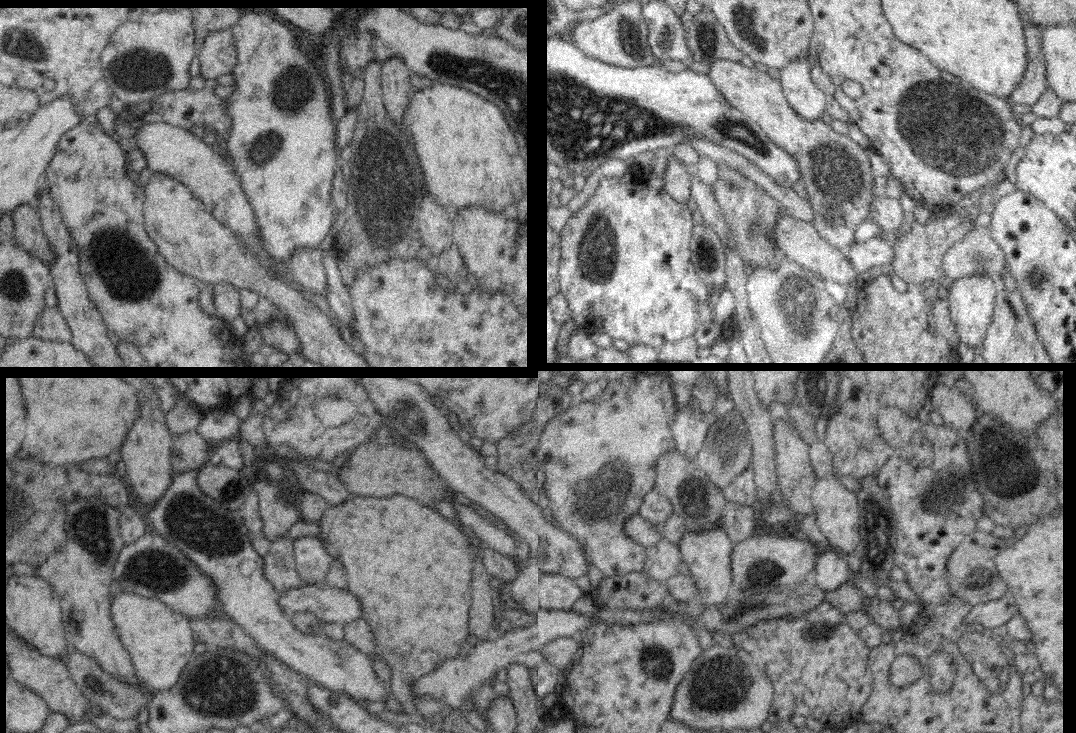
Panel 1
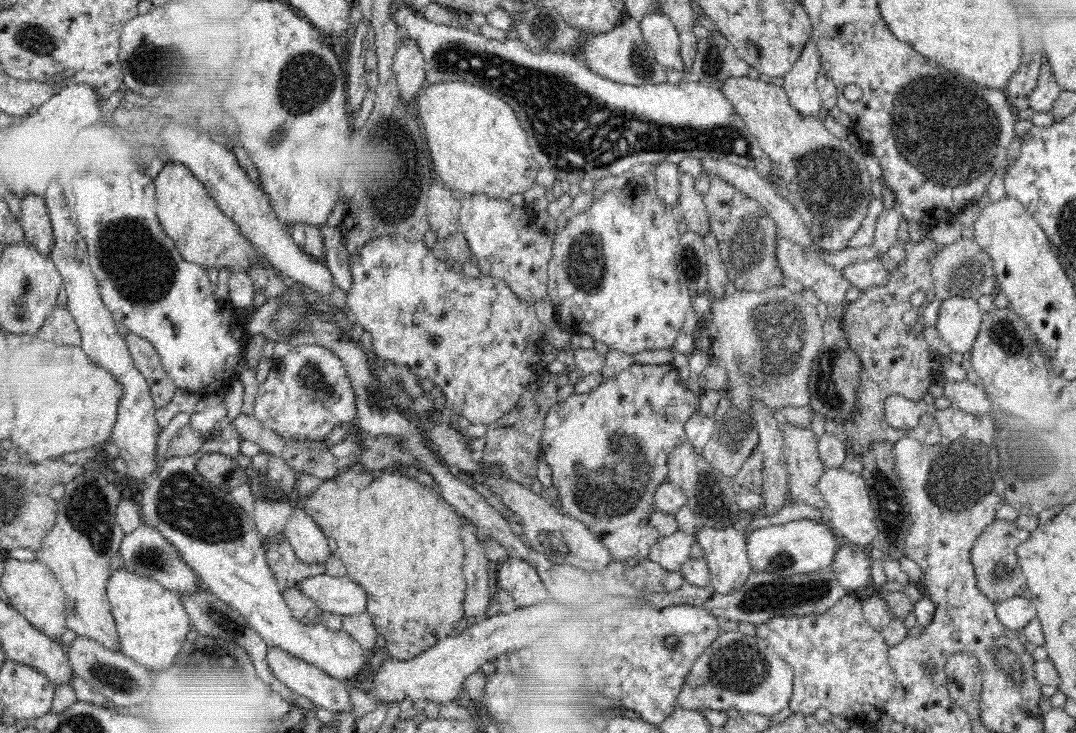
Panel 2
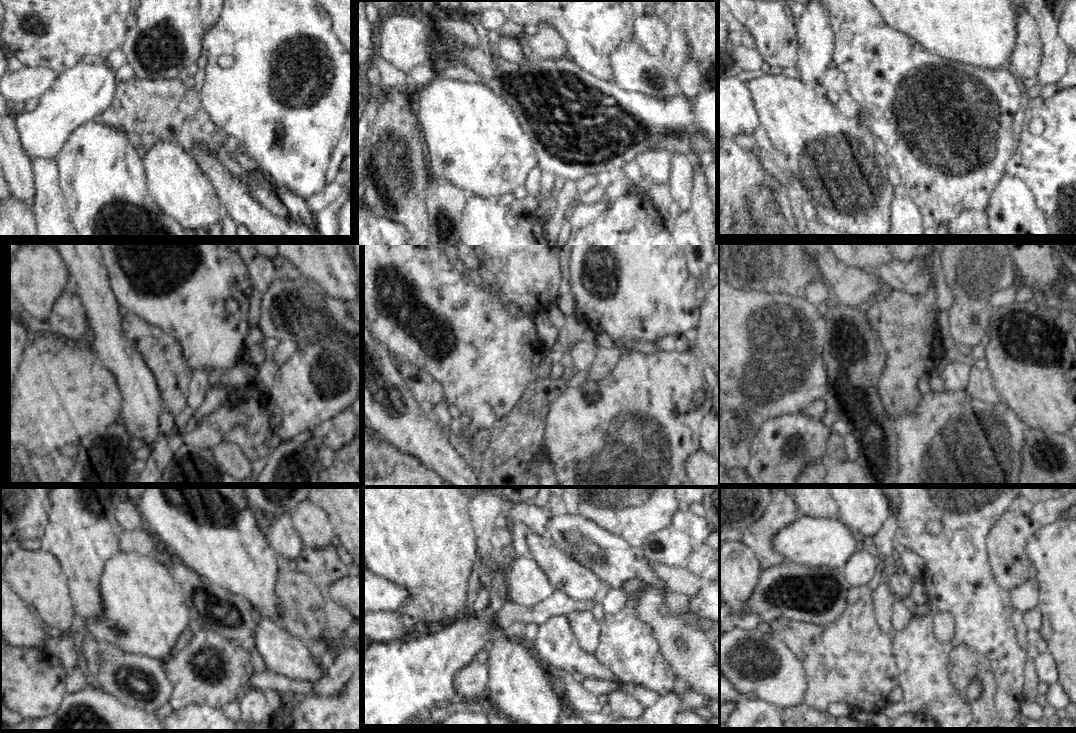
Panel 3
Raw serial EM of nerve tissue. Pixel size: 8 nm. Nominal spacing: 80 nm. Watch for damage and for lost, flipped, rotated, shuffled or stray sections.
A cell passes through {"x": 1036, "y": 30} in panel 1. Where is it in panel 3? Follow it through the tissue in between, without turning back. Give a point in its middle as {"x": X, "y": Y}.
{"x": 1025, "y": 61}

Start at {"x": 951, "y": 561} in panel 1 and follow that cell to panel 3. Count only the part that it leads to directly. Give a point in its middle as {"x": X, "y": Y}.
{"x": 1007, "y": 544}

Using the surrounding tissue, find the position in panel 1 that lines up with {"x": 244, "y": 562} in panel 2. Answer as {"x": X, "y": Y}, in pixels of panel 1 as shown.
{"x": 249, "y": 574}

